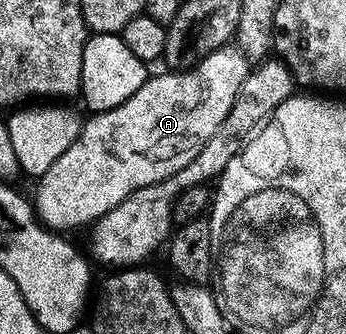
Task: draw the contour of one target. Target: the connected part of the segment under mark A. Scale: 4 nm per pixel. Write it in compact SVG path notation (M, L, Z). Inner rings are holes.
M228 45L209 53L195 67L185 71L168 70L168 75L152 74L121 105L108 111L92 114L91 120L84 122L79 128L79 136L74 143L68 143L63 151L54 156L49 169L38 176L39 188L33 194L35 214L44 227L56 233L71 233L74 227L86 228L100 219L113 205L121 205L129 193L141 189L145 185L153 185L153 181L161 181L181 165L189 165L197 153L217 133L217 125L225 121L229 109L235 104L237 89L241 89L241 81L245 81L249 70L249 61L243 52L234 45Z

